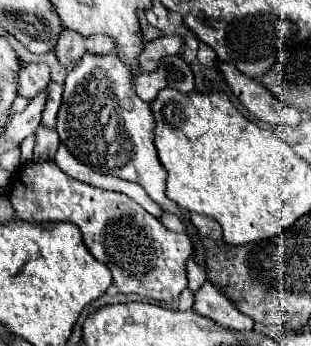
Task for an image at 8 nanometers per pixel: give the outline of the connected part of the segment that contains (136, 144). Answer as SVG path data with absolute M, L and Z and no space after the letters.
M85 53L65 79L63 103L57 115L57 133L61 143L85 165L97 173L111 173L127 181L141 183L145 191L165 211L181 215L181 209L165 197L165 169L157 159L153 145L151 105L141 101L133 91L131 69L119 55Z

